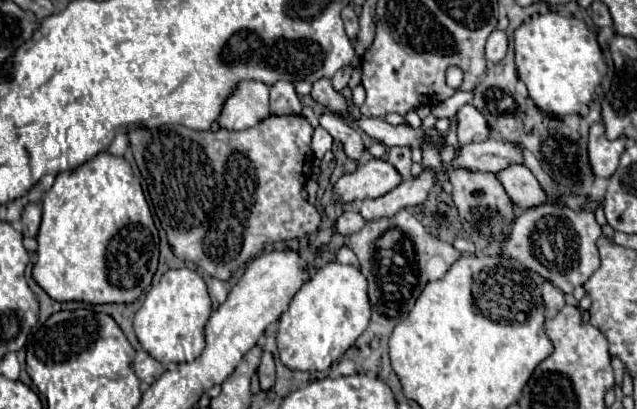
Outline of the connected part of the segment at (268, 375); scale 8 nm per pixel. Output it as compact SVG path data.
M269 351L263 353L257 375L259 375L259 381L261 381L261 389L269 391L273 387L273 383L275 383L275 361L273 361L273 355Z

